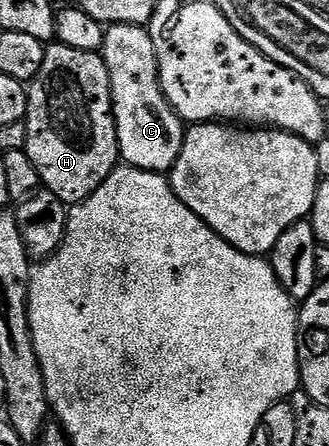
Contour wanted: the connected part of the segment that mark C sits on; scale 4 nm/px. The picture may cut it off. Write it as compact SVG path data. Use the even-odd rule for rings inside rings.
M140 24L108 25L103 55L113 95L113 117L117 123L120 159L131 168L168 173L179 158L187 128L161 89L157 55L148 27Z

